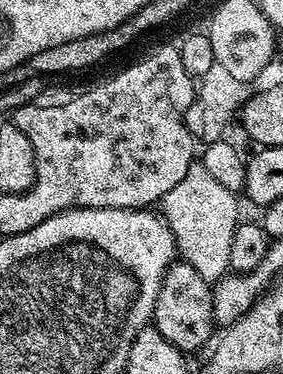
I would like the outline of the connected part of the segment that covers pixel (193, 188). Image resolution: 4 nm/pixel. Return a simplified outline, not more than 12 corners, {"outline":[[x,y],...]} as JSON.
{"outline":[[193,163],[158,205],[177,254],[229,272],[237,194]]}

